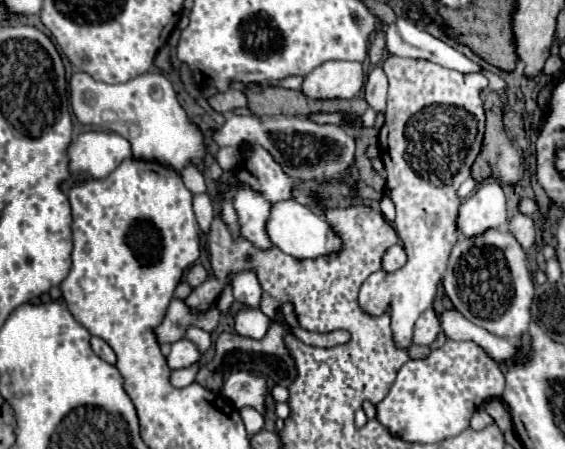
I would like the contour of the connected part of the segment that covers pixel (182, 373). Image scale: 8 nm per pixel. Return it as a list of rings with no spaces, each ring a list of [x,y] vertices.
[[[193,365],[189,369],[177,369],[171,373],[171,383],[175,387],[187,387],[195,381],[195,373],[197,373],[197,365]]]

